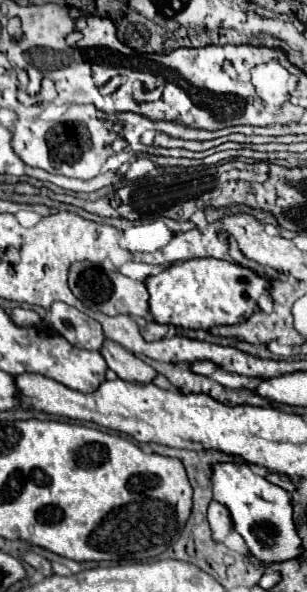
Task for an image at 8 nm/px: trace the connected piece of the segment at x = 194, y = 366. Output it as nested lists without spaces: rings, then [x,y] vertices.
[[[197,360],[197,362],[191,362],[189,368],[195,372],[195,374],[201,374],[201,376],[211,376],[219,366],[213,364],[211,360]]]

